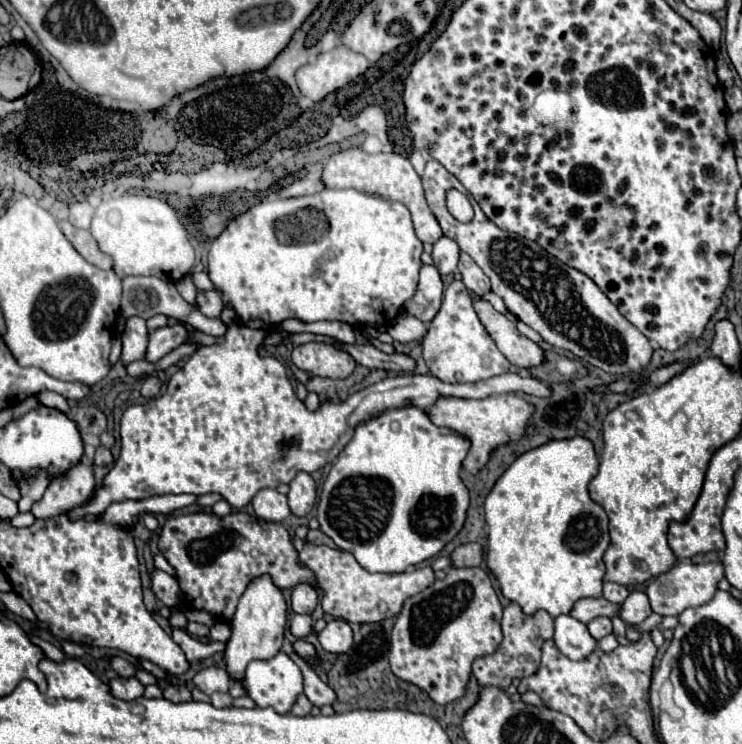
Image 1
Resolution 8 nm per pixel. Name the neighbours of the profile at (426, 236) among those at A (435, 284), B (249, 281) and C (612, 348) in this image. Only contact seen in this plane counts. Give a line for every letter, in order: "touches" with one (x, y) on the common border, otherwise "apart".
A: apart
B: touches (411, 219)
C: touches (432, 211)

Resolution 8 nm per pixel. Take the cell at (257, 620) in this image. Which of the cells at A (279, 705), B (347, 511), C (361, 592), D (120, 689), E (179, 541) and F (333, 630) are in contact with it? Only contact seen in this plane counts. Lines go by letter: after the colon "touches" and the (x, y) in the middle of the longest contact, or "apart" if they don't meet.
A: touches (258, 659)
B: apart
C: apart
D: apart
E: touches (246, 587)
F: apart

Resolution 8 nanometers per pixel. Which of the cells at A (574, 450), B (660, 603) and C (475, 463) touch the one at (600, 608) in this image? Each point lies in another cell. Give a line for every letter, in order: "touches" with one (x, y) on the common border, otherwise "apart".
A: touches (583, 598)
B: apart
C: apart

